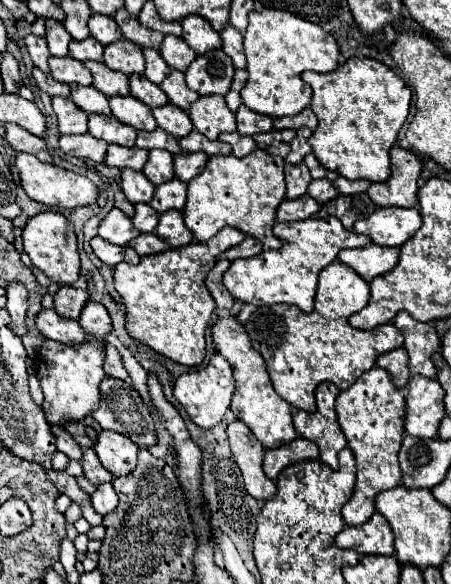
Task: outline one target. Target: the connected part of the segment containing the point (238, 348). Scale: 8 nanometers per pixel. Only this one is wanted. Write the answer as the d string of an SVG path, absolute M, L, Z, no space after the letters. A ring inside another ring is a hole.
M222 318L214 324L212 338L216 350L230 362L234 370L236 390L232 396L230 410L236 414L236 418L242 420L252 430L252 434L264 448L278 448L286 442L292 442L296 438L296 430L292 424L292 406L276 394L264 358L260 356L258 350L254 350L244 326L236 318Z

